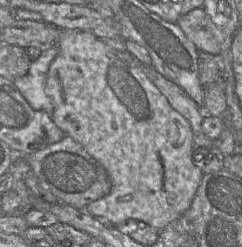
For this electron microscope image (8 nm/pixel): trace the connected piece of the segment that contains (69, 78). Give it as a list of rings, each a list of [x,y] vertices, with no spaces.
[[[61,29],[59,41],[56,46],[58,48],[58,54],[49,66],[45,85],[45,92],[54,104],[52,119],[65,135],[70,136],[81,144],[92,157],[103,165],[112,183],[110,193],[88,204],[84,211],[106,224],[111,224],[113,227],[124,221],[133,219],[146,223],[158,231],[162,230],[190,208],[203,177],[201,169],[193,163],[194,142],[190,123],[169,104],[167,98],[141,69],[142,63],[128,50],[125,52],[117,51],[90,32],[72,29]]]

